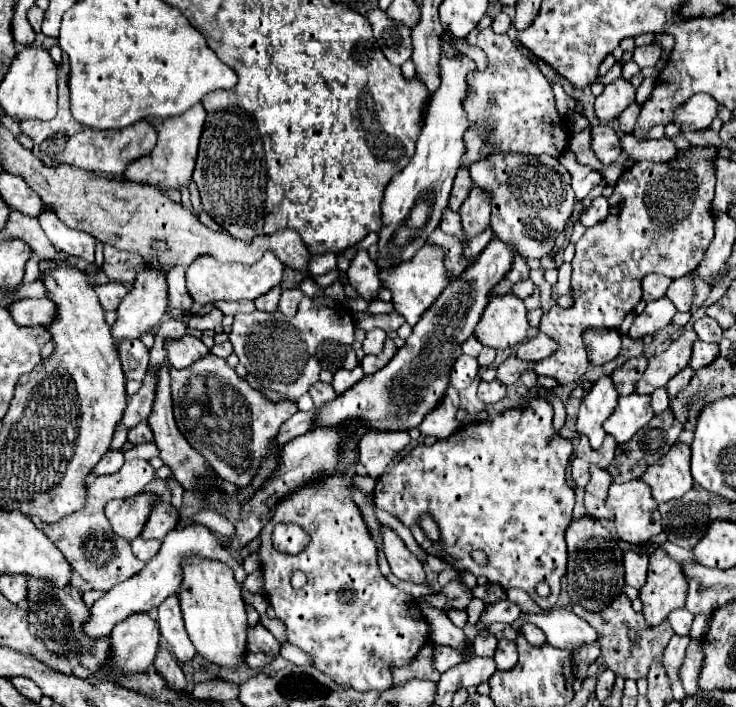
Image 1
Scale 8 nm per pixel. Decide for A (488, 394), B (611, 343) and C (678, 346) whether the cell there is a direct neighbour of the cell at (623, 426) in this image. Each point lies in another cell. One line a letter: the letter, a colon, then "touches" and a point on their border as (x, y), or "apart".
A: apart
B: apart
C: touches (642, 393)

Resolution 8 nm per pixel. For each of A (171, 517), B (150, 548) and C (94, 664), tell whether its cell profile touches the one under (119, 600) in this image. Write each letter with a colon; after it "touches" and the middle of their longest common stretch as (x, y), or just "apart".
A: touches (169, 531)
B: touches (156, 552)
C: touches (88, 635)

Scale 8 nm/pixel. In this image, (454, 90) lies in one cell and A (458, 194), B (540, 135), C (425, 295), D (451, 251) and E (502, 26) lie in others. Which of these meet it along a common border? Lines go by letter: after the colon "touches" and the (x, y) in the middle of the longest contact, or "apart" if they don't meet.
A: touches (452, 186)
B: touches (466, 116)
C: touches (405, 261)
D: touches (431, 234)
E: apart

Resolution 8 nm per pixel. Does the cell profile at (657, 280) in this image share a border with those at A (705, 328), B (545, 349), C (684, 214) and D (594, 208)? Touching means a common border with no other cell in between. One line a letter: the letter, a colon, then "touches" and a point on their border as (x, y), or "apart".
A: apart
B: apart
C: touches (651, 273)
D: apart

